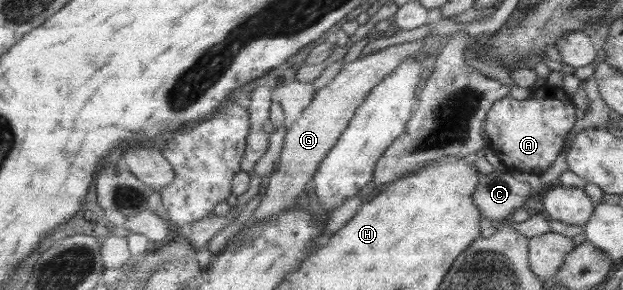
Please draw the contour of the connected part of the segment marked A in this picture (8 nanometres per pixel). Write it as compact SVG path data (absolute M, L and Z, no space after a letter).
M508 95L495 101L484 121L484 133L488 148L510 170L532 174L548 173L551 165L561 153L566 134L572 131L578 110L571 99L561 101L555 97L547 99L513 99Z

